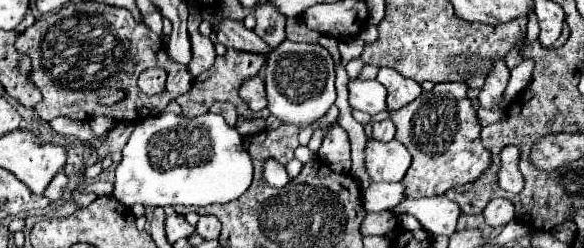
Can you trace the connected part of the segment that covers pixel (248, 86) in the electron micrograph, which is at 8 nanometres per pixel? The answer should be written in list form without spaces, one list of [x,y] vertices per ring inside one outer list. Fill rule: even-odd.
[[[260,75],[244,79],[244,83],[240,85],[240,97],[248,103],[248,107],[252,111],[260,111],[266,107],[264,103],[264,81]]]

